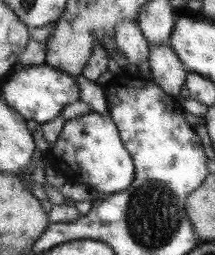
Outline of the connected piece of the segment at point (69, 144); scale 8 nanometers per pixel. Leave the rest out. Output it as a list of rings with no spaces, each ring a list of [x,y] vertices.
[[[94,112],[66,120],[56,141],[49,145],[47,156],[59,175],[108,195],[128,187],[134,175],[132,158],[122,145],[114,122]]]

